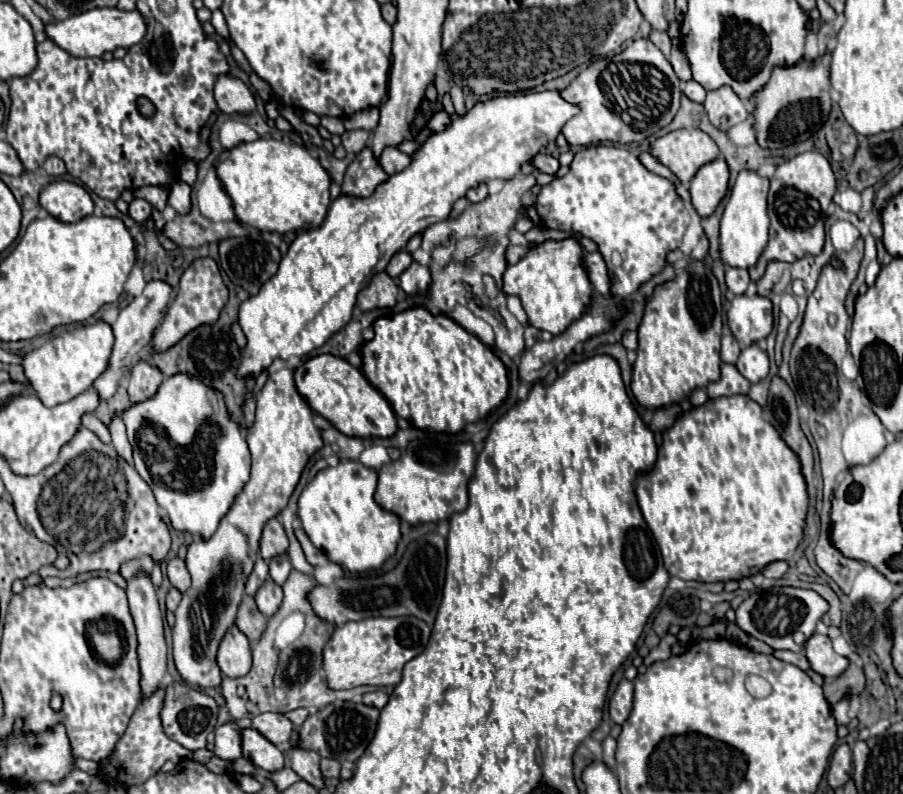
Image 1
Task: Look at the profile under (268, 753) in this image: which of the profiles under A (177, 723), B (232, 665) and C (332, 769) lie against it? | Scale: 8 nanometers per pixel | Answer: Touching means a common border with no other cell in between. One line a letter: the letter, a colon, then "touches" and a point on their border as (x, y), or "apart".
A: apart
B: apart
C: apart

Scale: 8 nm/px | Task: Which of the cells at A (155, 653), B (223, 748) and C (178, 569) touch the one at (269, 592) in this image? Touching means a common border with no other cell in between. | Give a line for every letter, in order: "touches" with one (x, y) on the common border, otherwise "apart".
A: apart
B: apart
C: apart

